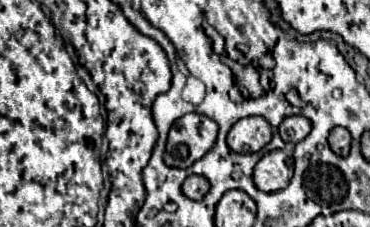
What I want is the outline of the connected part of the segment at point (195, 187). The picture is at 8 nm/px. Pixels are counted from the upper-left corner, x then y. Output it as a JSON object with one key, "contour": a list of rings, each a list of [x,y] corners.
{"contour":[[[190,175],[186,177],[186,181],[182,183],[182,193],[188,197],[188,199],[194,199],[194,201],[200,201],[210,189],[210,183],[206,177],[200,177],[200,175]]]}

